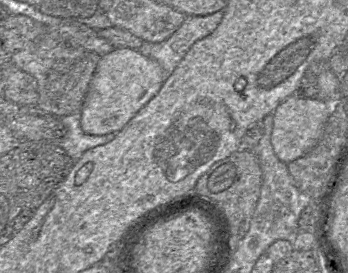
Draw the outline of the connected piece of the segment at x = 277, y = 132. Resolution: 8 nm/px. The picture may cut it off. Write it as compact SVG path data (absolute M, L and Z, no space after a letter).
M294 94L274 111L271 144L277 158L285 164L306 155L317 146L322 138L325 124L331 115L332 102L310 99Z

